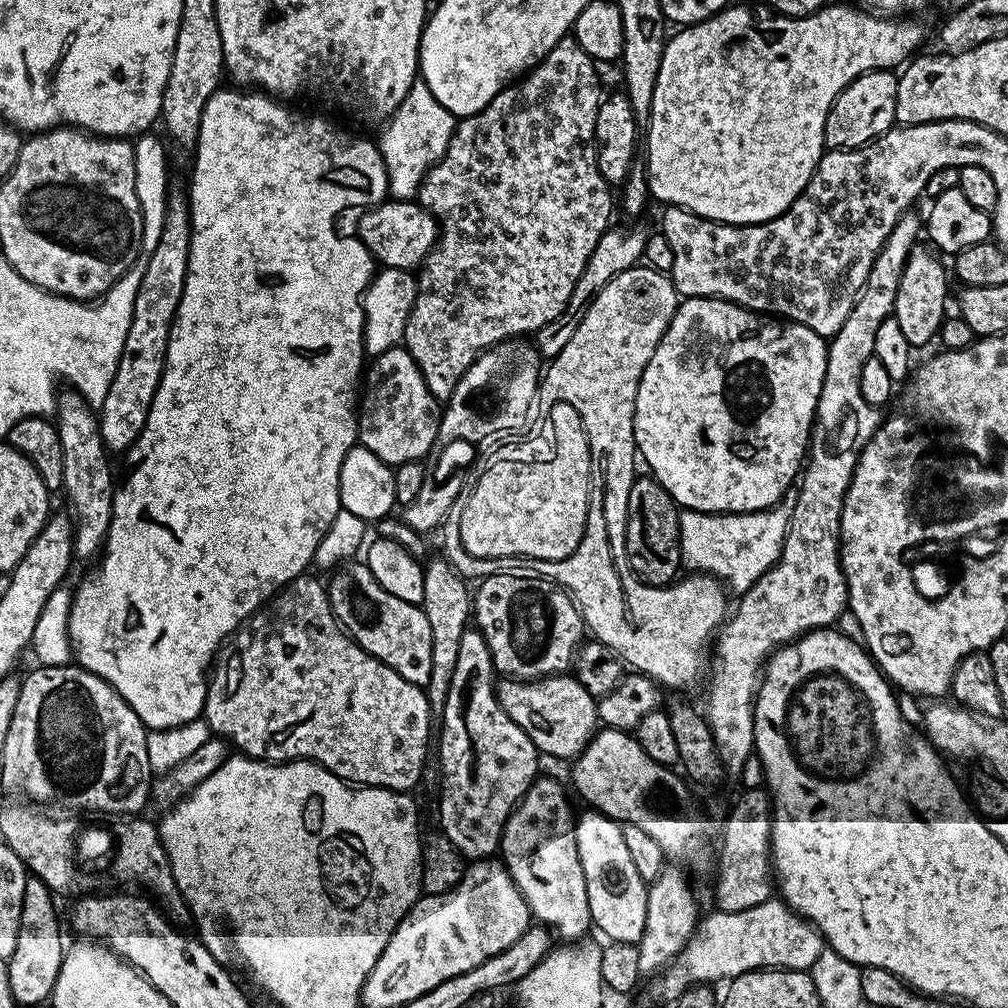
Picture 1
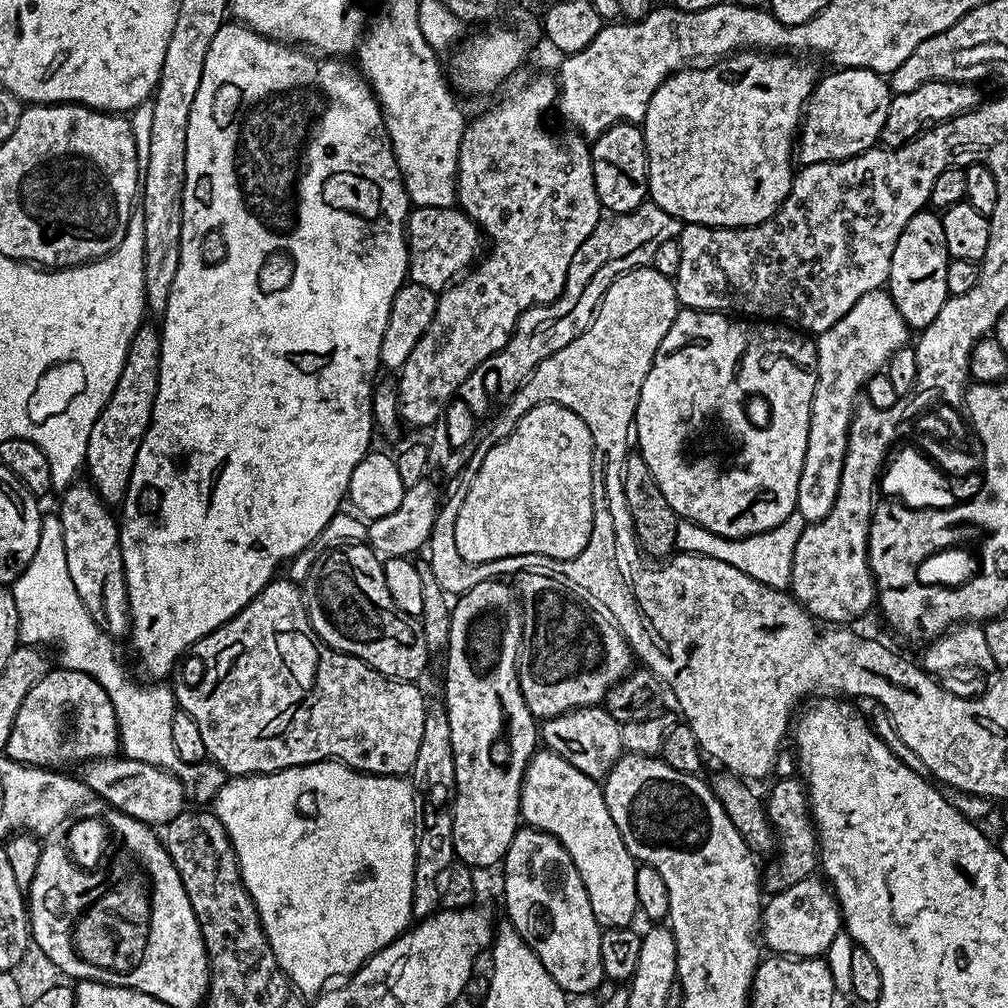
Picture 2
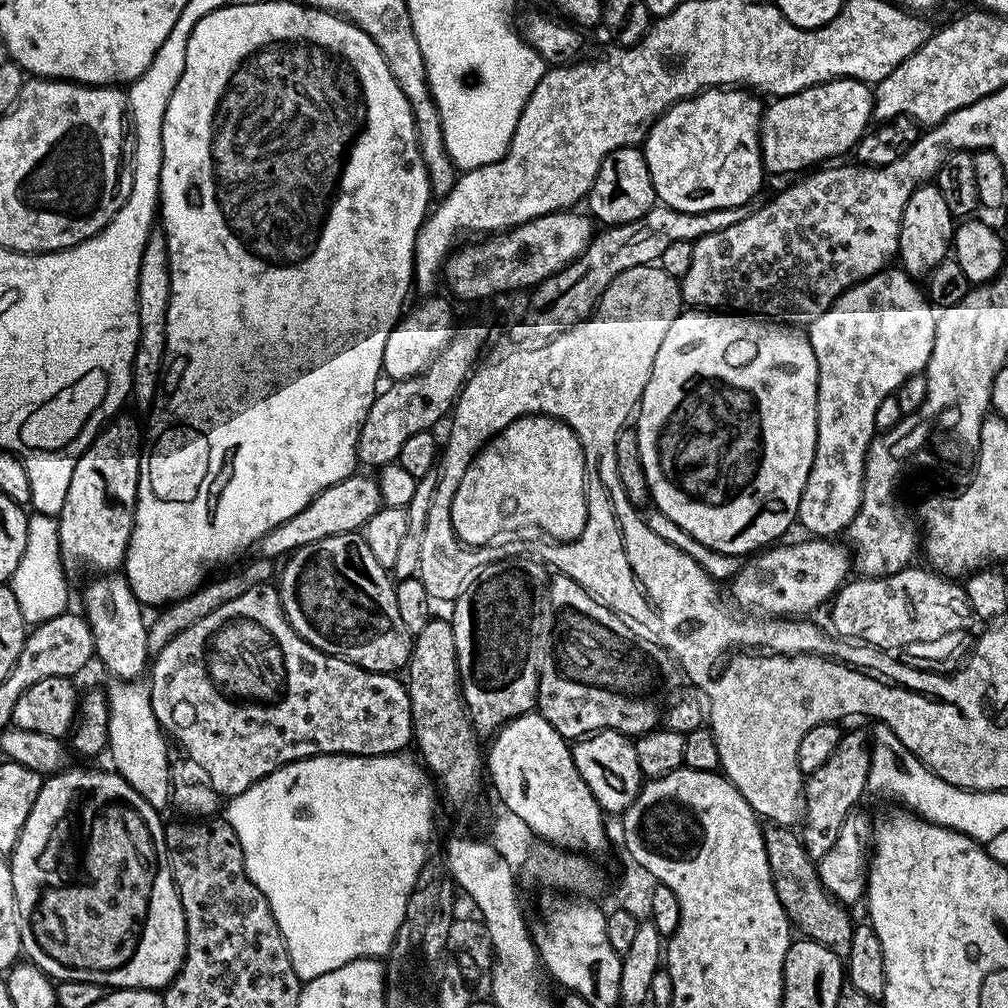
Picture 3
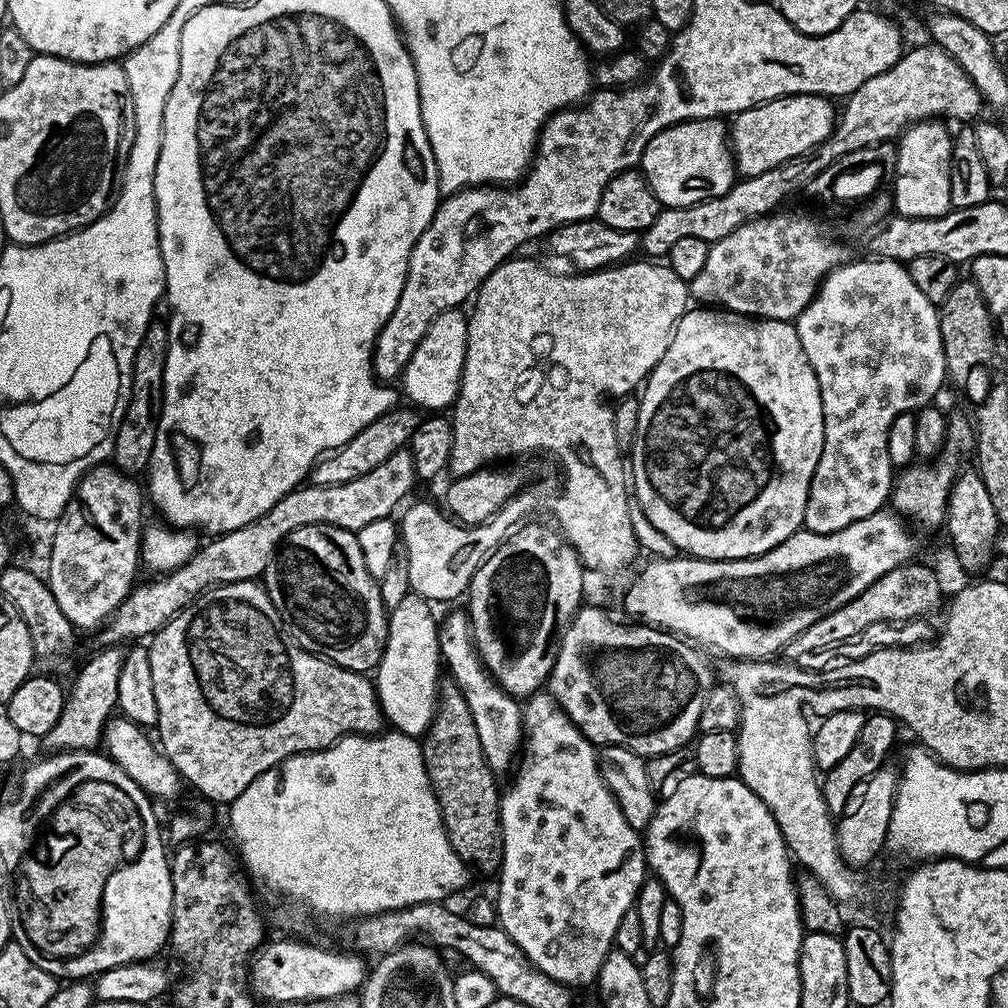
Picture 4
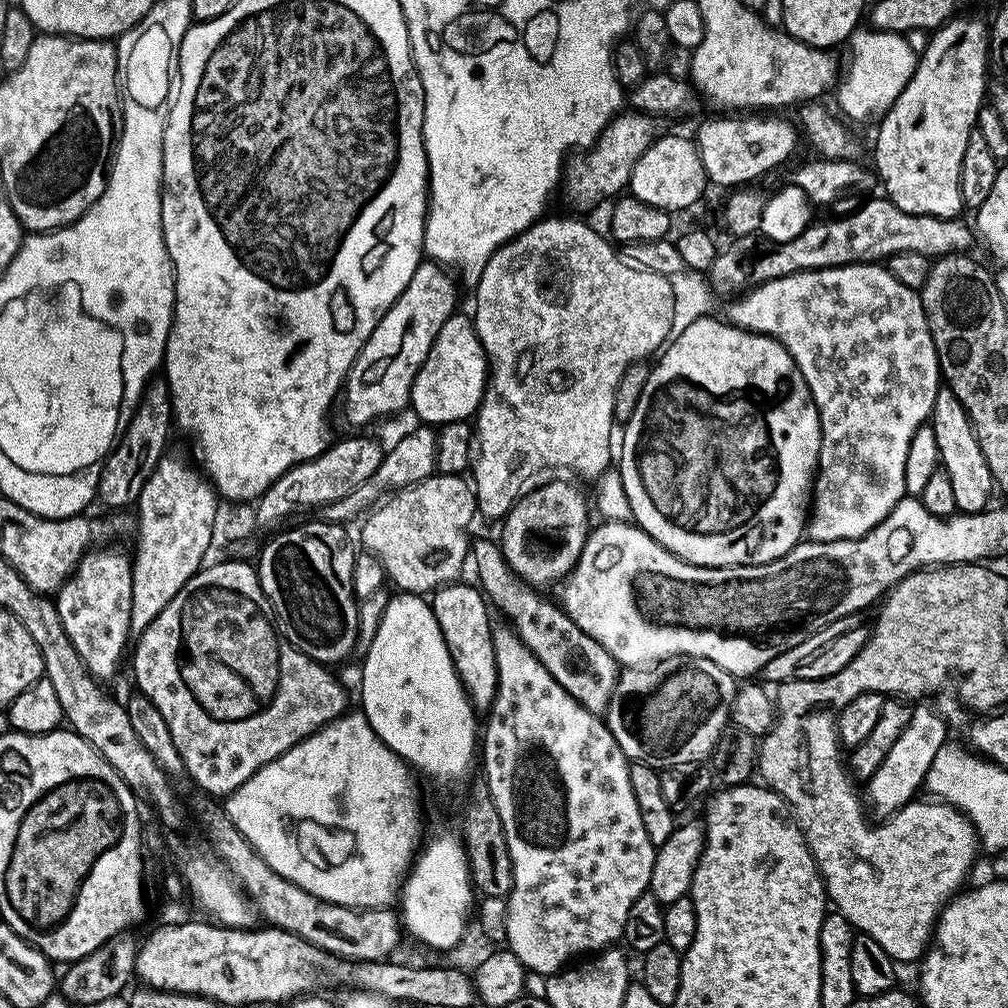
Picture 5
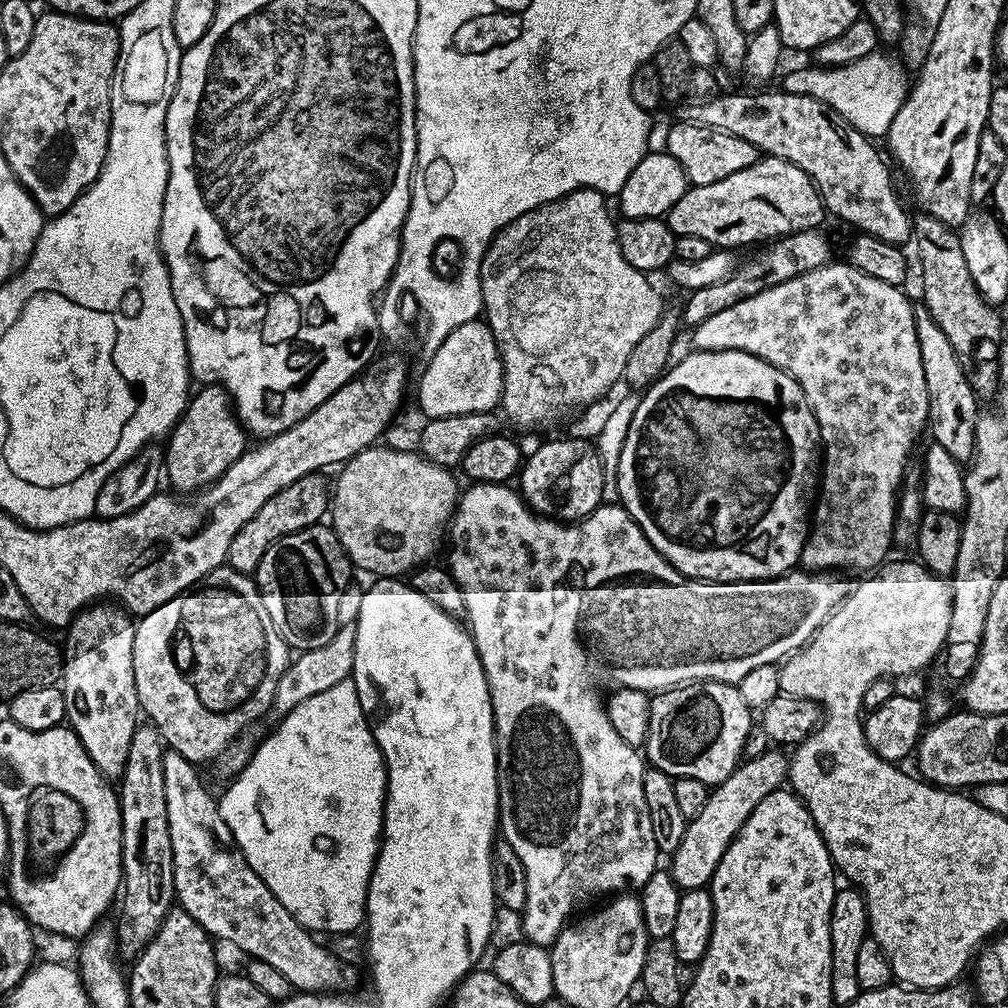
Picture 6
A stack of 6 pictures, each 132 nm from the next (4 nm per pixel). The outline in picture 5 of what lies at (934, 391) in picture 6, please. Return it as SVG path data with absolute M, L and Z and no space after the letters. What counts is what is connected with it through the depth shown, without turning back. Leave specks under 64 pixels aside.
M942 386L934 398L934 406L930 423L934 430L934 438L938 441L940 468L950 478L950 486L954 490L954 502L961 513L982 512L989 507L994 485L990 466L986 466L986 458L982 458L982 446L978 446L978 438L974 438L974 430L962 402L954 398L947 386Z

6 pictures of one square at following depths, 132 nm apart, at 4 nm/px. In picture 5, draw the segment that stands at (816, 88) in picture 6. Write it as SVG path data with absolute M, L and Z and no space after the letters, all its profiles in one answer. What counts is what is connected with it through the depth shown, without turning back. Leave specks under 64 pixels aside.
M857 25L847 38L852 56L846 74L837 83L835 92L839 111L847 118L866 120L881 117L892 103L897 100L910 78L917 70L919 55L910 46L905 35L900 36L888 31L878 31L870 26Z

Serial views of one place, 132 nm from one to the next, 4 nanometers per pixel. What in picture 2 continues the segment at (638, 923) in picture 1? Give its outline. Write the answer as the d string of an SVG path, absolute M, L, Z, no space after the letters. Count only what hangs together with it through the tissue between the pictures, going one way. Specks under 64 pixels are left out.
M537 750L524 775L524 785L520 791L520 815L527 827L548 832L558 838L562 846L566 846L574 866L578 866L578 874L586 886L586 894L590 894L590 910L594 910L594 918L600 923L601 929L627 928L633 923L632 919L637 919L634 878L638 864L626 850L622 834L618 826L614 826L614 818L610 818L603 787L597 781L582 774L582 770L570 766L566 758L547 750Z

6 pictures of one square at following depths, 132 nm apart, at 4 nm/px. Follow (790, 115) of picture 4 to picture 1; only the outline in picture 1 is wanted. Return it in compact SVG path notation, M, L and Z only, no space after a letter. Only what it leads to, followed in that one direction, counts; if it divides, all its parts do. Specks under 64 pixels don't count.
M892 70L863 72L854 82L850 82L838 94L830 106L824 131L825 149L861 148L896 124L896 95L898 76Z

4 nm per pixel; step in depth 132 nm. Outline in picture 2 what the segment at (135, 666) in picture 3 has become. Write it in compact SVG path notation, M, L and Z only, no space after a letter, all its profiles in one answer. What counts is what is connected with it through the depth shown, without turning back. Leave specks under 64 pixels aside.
M73 482L63 489L58 515L62 526L63 545L66 550L66 565L70 579L85 603L94 622L113 638L127 633L130 628L128 614L128 581L124 578L124 563L120 549L120 525L115 515L111 516L109 505L91 483Z

